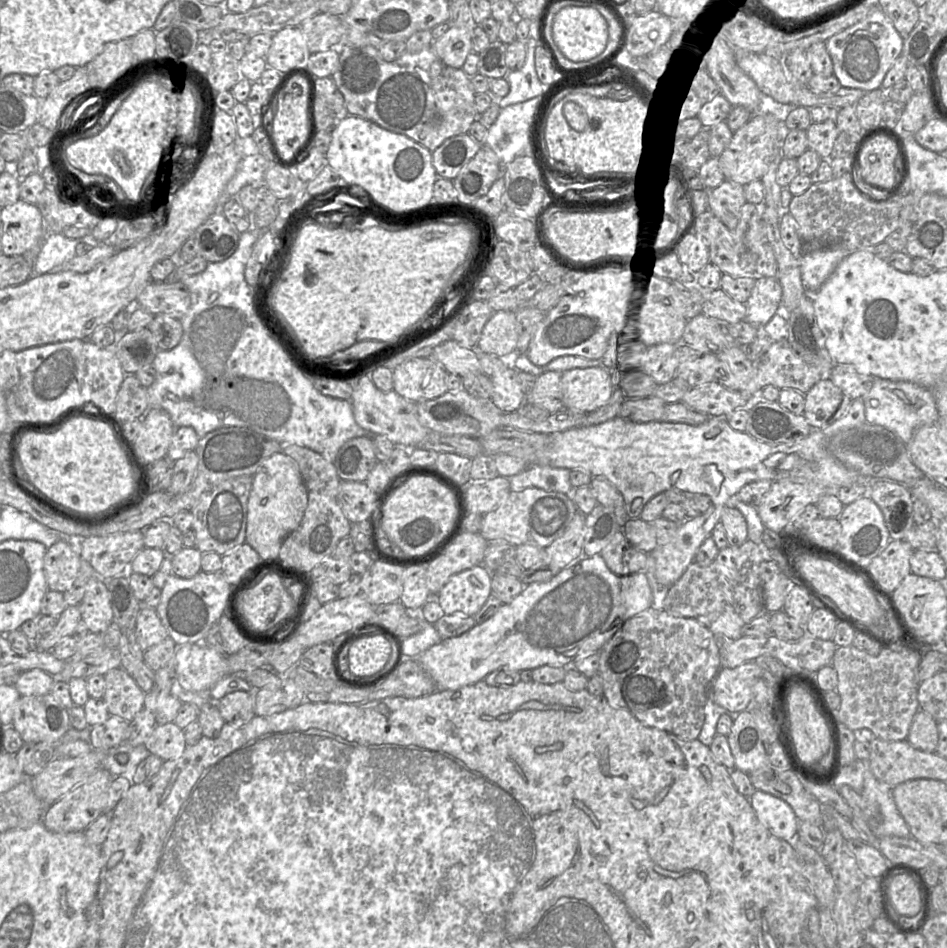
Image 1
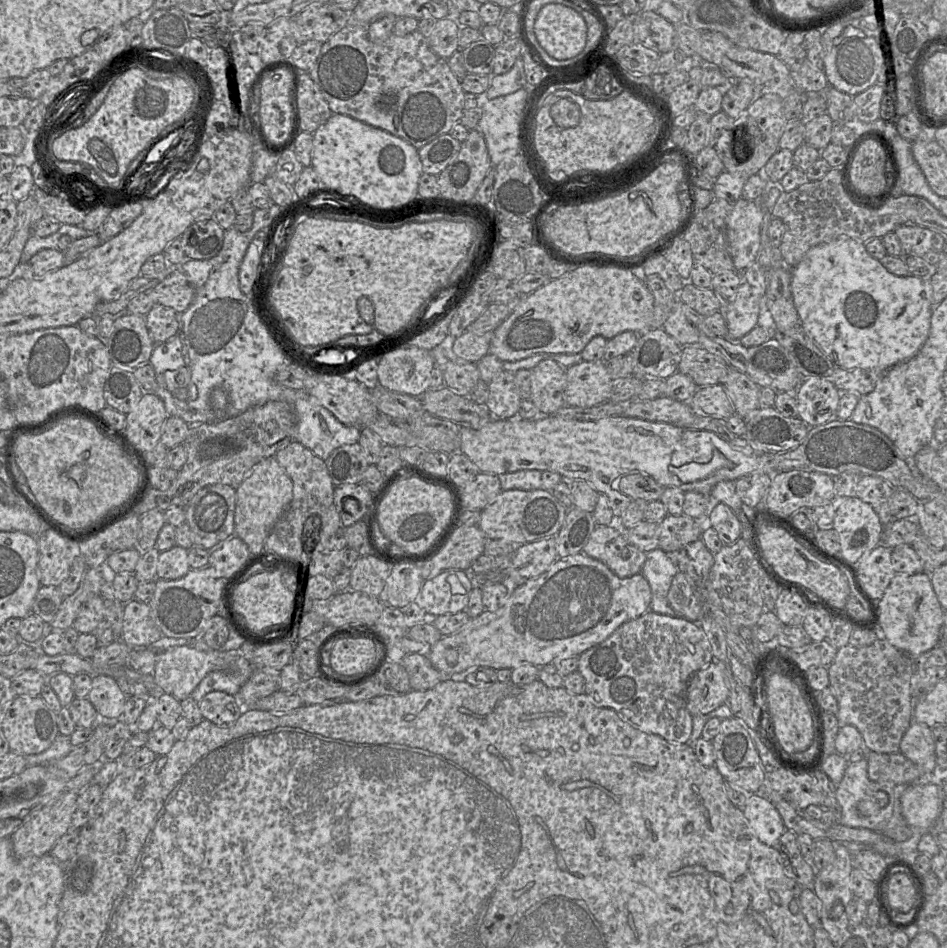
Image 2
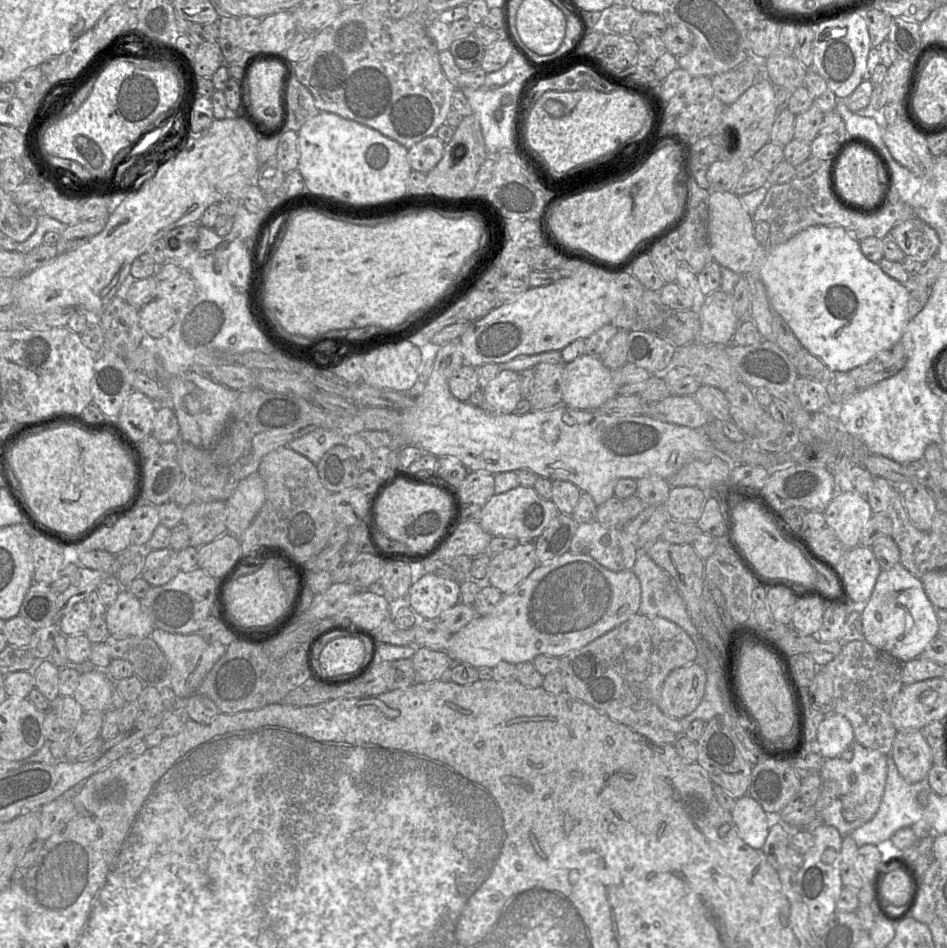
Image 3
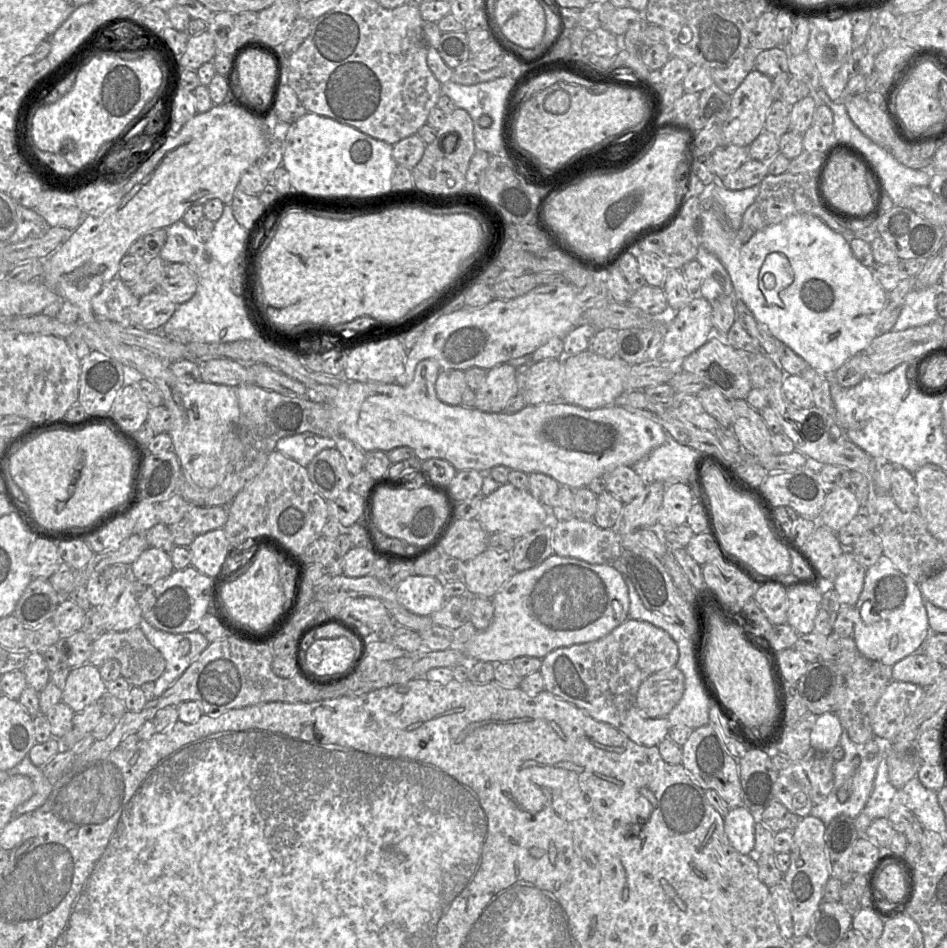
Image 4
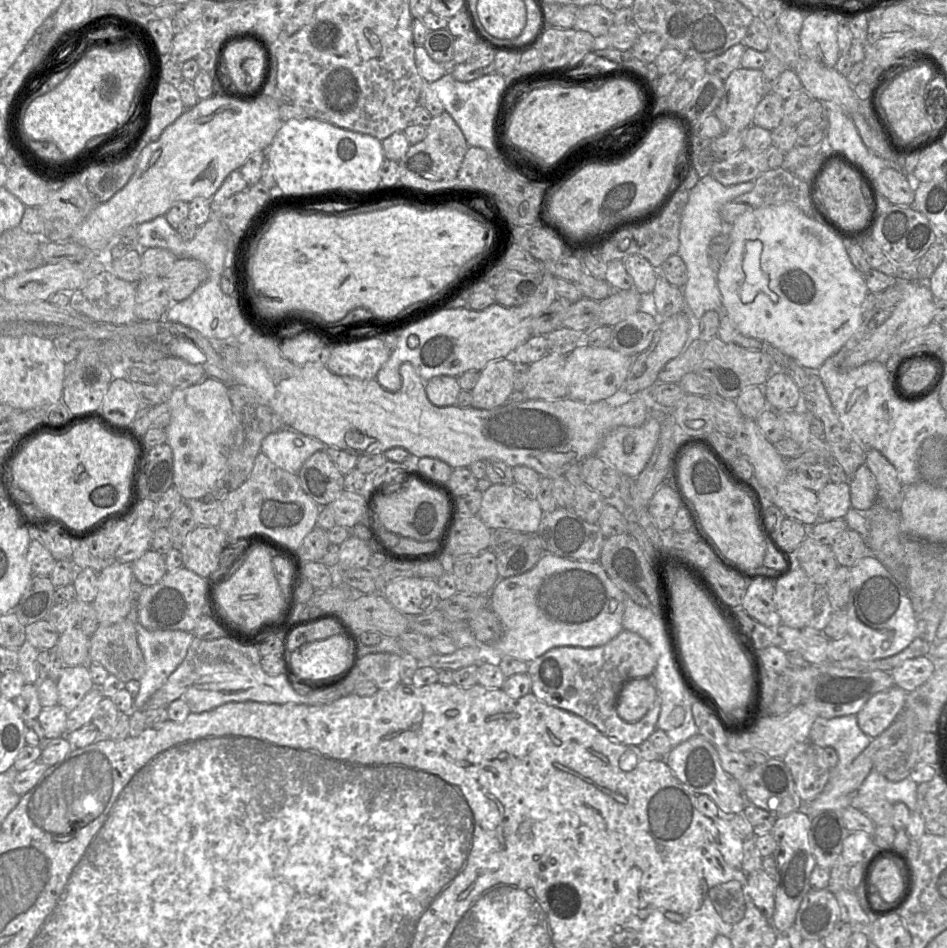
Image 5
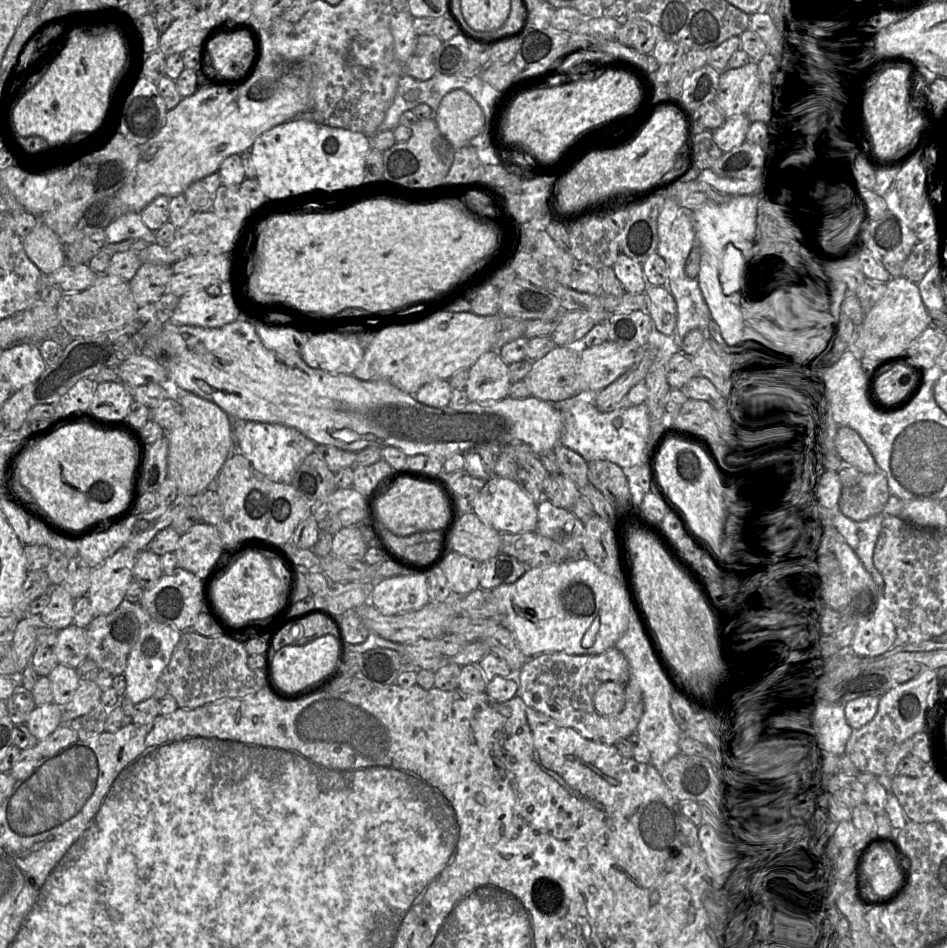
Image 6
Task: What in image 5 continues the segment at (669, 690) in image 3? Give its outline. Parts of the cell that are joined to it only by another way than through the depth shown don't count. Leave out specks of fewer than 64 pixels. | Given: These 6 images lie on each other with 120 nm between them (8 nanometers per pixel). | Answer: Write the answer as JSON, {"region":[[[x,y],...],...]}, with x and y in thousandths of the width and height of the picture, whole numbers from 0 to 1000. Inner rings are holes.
{"region":[[[688,712],[667,716],[660,720],[654,731],[652,753],[659,761],[674,761],[686,749],[694,734],[695,730]]]}

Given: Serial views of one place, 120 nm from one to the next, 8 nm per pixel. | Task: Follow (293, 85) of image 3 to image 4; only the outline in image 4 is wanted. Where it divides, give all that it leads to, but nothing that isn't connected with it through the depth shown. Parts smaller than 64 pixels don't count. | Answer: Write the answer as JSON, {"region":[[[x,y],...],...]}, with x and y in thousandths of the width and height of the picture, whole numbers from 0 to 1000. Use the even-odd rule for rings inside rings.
{"region":[[[304,89],[296,90],[290,113],[280,126],[281,146],[282,137],[284,136],[284,151],[287,150],[288,135],[294,127],[308,131],[324,119],[325,117],[318,109],[310,95]]]}

